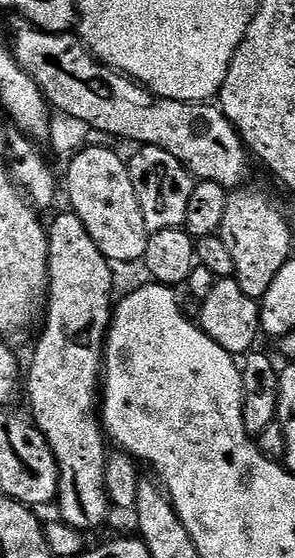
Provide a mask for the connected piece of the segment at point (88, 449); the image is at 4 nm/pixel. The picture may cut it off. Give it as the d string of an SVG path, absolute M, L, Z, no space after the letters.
M72 210L55 217L47 231L49 286L43 309L45 329L33 348L23 384L29 387L28 411L43 438L47 438L59 466L55 504L61 507L60 519L88 534L103 527L111 513L105 485L107 437L101 423L99 393L103 387L105 338L115 307L115 268Z

